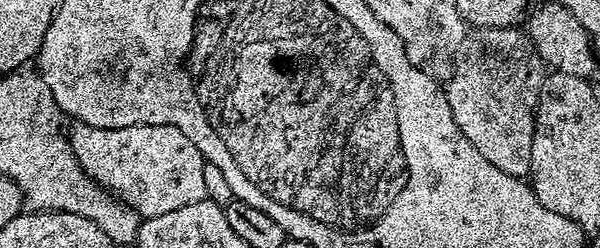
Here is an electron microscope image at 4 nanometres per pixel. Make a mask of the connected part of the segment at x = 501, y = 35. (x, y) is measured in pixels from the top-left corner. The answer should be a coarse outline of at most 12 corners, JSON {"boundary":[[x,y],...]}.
{"boundary":[[470,27],[444,85],[467,142],[525,178],[542,75],[517,28]]}

